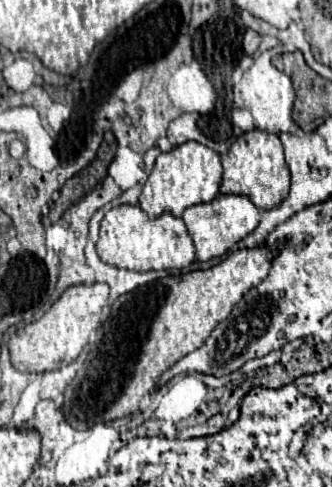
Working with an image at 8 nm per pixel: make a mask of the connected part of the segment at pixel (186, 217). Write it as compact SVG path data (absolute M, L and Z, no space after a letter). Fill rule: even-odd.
M218 195L212 203L200 203L192 205L184 211L182 221L186 223L186 229L194 241L196 247L196 259L208 261L214 257L222 257L226 251L230 251L238 241L242 241L246 235L250 235L260 221L260 209L254 207L254 203L248 197L242 195Z

